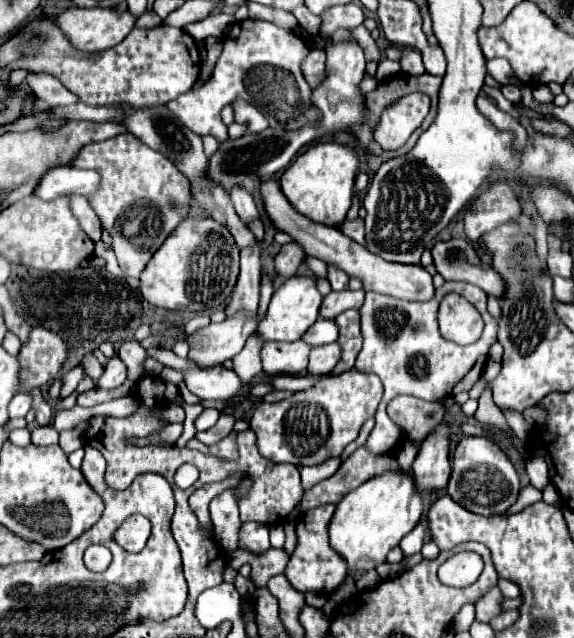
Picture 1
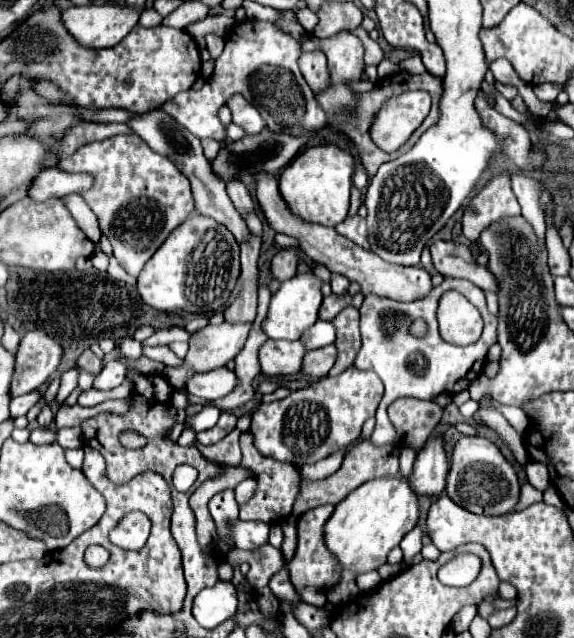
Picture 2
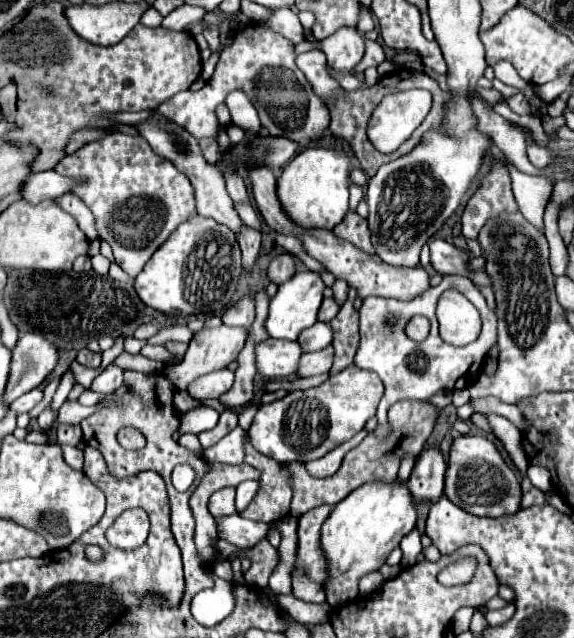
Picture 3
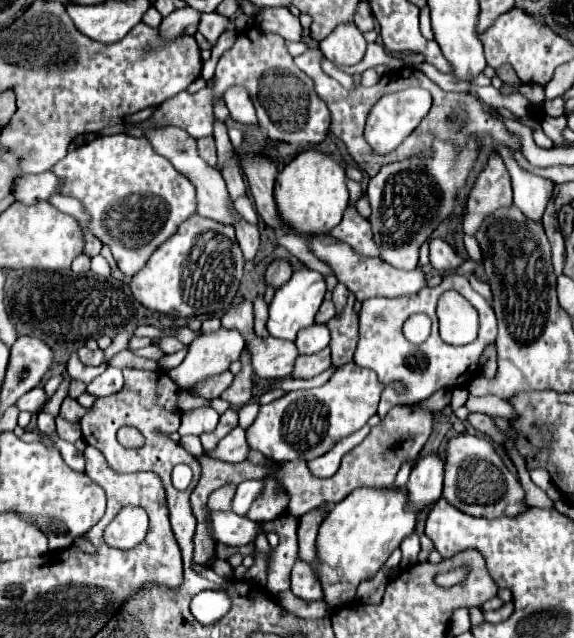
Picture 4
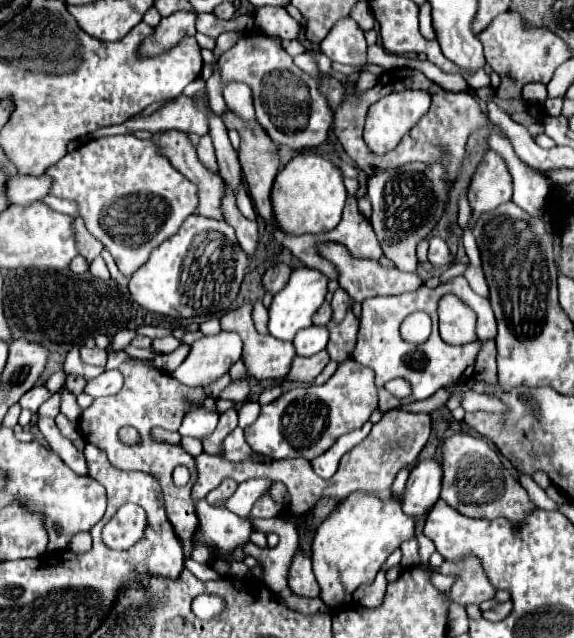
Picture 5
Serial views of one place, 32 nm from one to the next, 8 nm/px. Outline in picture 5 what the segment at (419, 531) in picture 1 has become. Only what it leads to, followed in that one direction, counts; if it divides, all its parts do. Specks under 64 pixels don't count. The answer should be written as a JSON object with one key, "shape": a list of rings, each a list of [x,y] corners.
{"shape":[[[414,536],[412,540],[406,540],[406,542],[400,546],[400,550],[402,550],[402,562],[400,562],[400,566],[402,566],[404,570],[410,568],[410,566],[420,564],[420,558],[418,558],[418,540],[416,540],[416,536]]]}

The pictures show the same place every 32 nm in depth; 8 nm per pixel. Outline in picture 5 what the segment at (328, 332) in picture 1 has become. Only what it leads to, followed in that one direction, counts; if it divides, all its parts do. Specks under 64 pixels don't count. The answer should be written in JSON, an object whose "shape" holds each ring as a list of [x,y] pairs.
{"shape":[[[310,326],[310,328],[304,328],[296,334],[294,338],[294,348],[300,356],[312,356],[320,350],[326,348],[328,344],[328,328],[326,326]]]}

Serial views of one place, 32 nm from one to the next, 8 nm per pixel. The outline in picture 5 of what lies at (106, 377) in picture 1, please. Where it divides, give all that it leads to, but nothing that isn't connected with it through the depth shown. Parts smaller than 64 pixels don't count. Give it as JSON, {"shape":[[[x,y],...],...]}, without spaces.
{"shape":[[[106,370],[104,374],[100,374],[88,382],[84,392],[94,398],[100,398],[100,396],[112,396],[112,394],[120,392],[120,388],[122,388],[120,370]]]}

